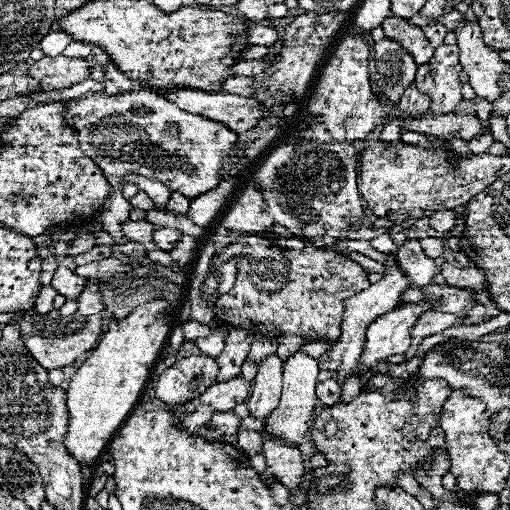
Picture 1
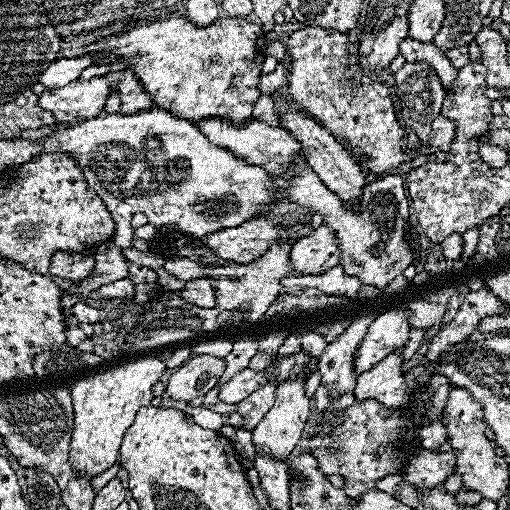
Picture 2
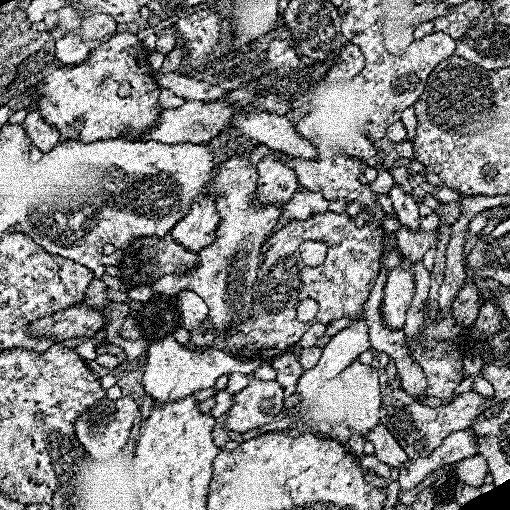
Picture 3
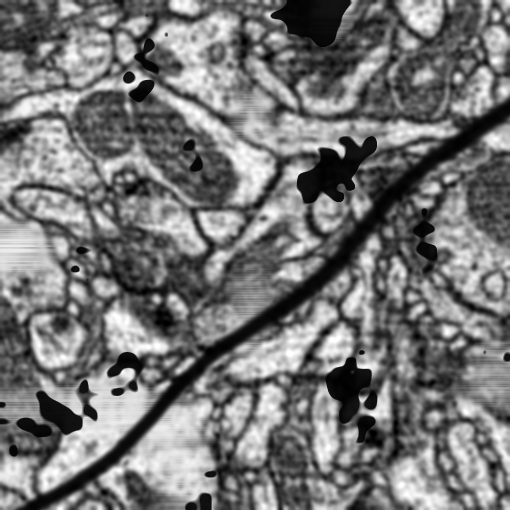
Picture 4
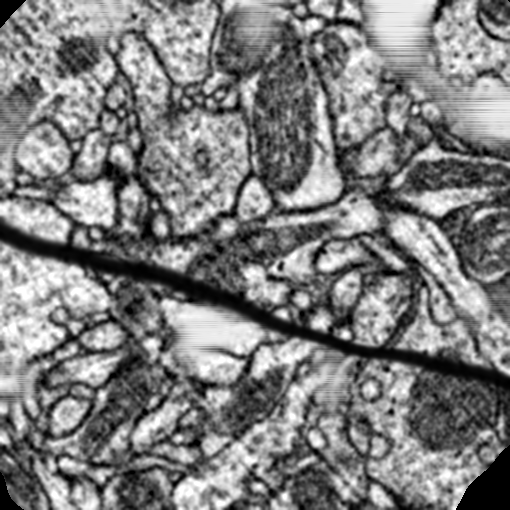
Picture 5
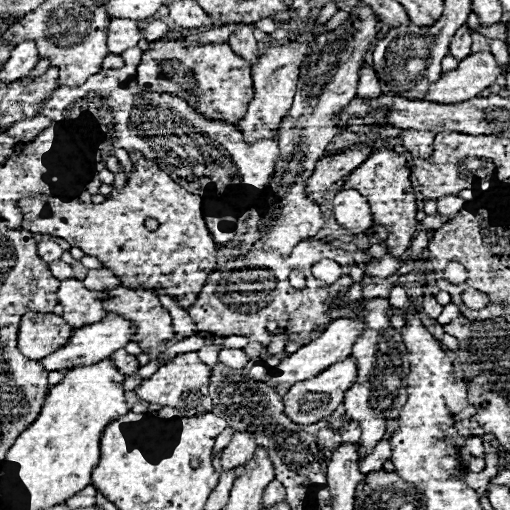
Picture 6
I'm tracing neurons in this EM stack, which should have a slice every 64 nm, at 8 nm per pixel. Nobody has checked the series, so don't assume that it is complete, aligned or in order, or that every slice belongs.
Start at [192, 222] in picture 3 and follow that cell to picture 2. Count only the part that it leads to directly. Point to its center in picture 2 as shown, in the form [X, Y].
[240, 246]

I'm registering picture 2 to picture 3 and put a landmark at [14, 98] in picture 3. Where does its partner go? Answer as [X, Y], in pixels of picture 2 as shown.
[117, 46]

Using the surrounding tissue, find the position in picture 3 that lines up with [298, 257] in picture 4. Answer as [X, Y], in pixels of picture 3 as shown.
[278, 230]

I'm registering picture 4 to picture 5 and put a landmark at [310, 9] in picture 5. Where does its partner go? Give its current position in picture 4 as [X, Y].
[122, 59]

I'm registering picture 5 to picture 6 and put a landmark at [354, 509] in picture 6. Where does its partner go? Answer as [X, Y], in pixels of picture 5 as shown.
[124, 471]

